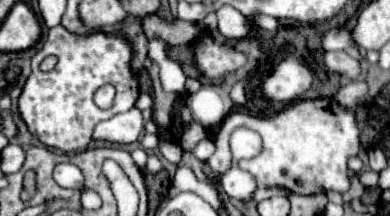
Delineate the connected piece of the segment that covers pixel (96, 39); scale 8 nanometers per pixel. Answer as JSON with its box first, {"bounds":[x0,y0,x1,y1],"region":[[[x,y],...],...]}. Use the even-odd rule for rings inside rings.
{"bounds":[19,26,139,152],"region":[[[53,26],[49,30],[49,36],[43,44],[41,50],[37,50],[37,54],[31,58],[31,74],[23,86],[23,92],[19,96],[19,114],[23,118],[23,122],[27,124],[27,130],[45,146],[49,148],[57,148],[63,152],[83,152],[87,148],[87,144],[91,142],[91,134],[97,122],[107,120],[111,116],[115,116],[117,112],[127,112],[135,106],[135,100],[139,96],[139,82],[131,72],[131,58],[133,58],[133,46],[131,40],[125,34],[105,34],[105,32],[93,32],[93,34],[73,34],[69,30],[65,30],[63,26]],[[55,54],[59,58],[57,66],[51,72],[41,72],[39,64],[45,56]],[[103,84],[111,84],[117,90],[117,100],[113,102],[113,106],[109,110],[101,110],[95,102],[93,102],[93,92],[97,88],[101,88]]]}

